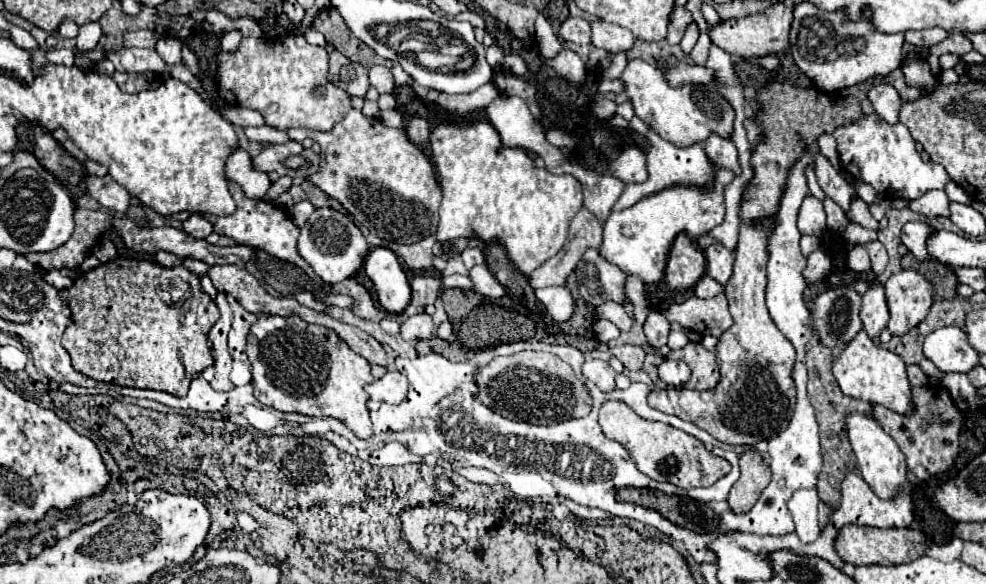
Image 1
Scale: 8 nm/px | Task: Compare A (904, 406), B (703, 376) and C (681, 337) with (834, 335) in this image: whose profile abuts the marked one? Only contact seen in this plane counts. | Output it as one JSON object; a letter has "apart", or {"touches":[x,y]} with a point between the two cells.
{"A":{"touches":[854,338]},"B":"apart","C":"apart"}

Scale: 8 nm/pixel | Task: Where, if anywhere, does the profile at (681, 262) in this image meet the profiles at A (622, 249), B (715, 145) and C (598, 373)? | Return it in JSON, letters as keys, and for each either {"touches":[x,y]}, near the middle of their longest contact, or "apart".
{"A":{"touches":[670,250]},"B":"apart","C":"apart"}

